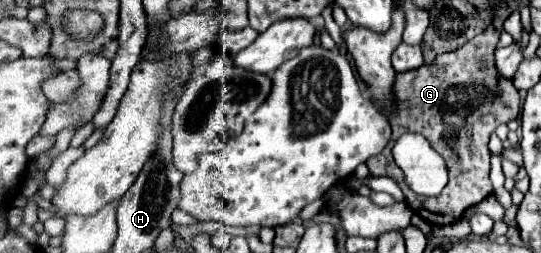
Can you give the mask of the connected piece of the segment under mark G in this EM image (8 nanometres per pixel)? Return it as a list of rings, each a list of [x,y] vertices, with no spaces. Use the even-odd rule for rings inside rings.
[[[493,24],[473,40],[465,42],[461,48],[453,52],[439,54],[431,64],[421,66],[419,70],[409,70],[397,74],[393,82],[393,138],[389,146],[377,158],[369,158],[367,168],[369,176],[391,176],[399,182],[403,196],[407,200],[407,206],[419,214],[423,220],[435,226],[447,226],[455,224],[465,208],[481,202],[491,194],[491,182],[489,182],[489,136],[499,124],[507,124],[517,118],[519,114],[519,92],[515,90],[513,82],[505,82],[505,78],[497,78],[497,70],[493,70],[493,52],[499,42],[499,32],[493,28]],[[445,114],[457,114],[457,122],[465,122],[463,126],[457,126],[453,136],[449,136],[449,124],[445,120]],[[405,132],[421,132],[429,140],[429,144],[443,156],[449,168],[449,182],[445,190],[437,198],[423,198],[419,194],[413,194],[403,184],[401,170],[397,168],[391,148],[395,140]]]

